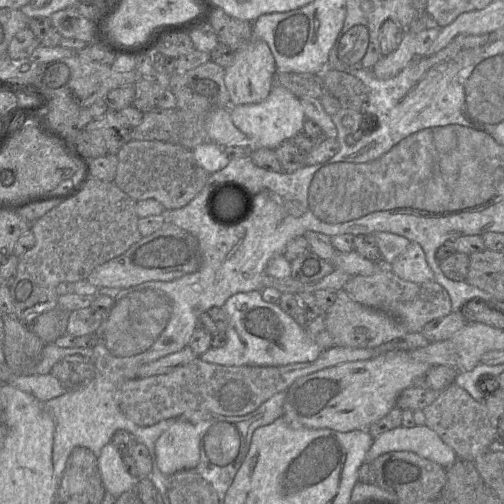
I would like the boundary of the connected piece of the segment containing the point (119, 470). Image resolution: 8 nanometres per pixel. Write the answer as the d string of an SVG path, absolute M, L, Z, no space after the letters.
M112 443L101 449L97 461L106 492L118 498L122 493L136 488L138 477L132 477L125 470L121 454Z

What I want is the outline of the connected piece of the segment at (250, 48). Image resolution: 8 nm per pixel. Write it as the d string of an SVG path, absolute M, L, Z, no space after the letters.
M251 39L237 48L233 62L225 68L224 76L230 105L263 102L274 86L276 72L275 59L266 42Z

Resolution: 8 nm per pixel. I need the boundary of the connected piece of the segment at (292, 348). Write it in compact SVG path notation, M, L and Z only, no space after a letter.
M260 291L234 294L222 308L228 315L227 343L223 347L209 348L200 356L205 362L225 366L276 367L312 362L322 353L306 328L297 324L277 303L264 301Z

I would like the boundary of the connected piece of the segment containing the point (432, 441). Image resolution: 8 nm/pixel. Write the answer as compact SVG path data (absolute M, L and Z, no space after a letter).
M426 425L403 426L386 431L374 439L364 463L372 463L378 456L393 451L409 451L449 468L458 458L455 451Z

